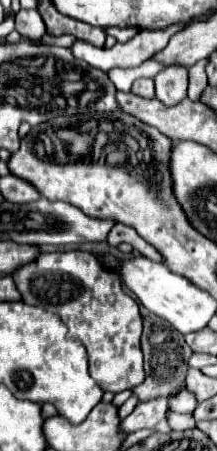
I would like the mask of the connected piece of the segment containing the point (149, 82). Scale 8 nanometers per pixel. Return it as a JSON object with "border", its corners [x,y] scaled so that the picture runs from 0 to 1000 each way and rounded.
{"border":[[[631,175],[613,184],[613,206],[650,211],[650,215],[705,215],[714,197],[705,197],[705,175]]]}

